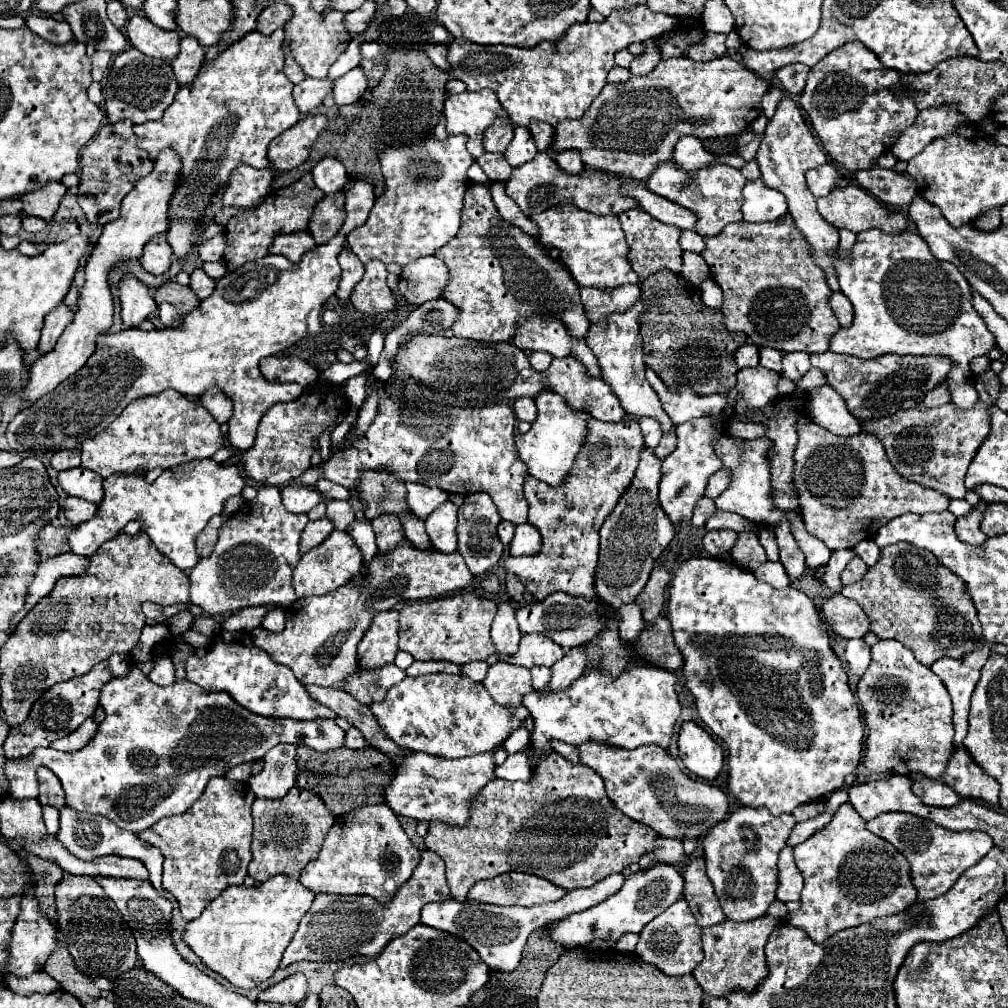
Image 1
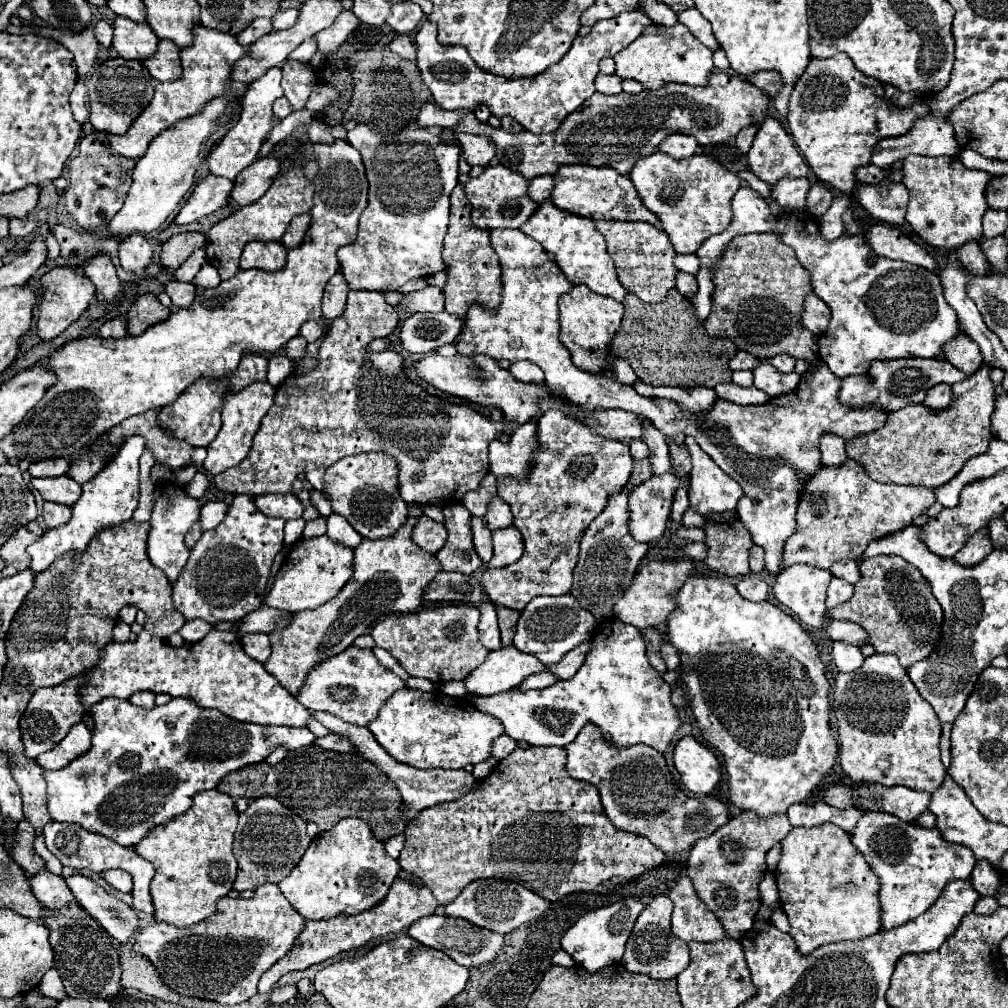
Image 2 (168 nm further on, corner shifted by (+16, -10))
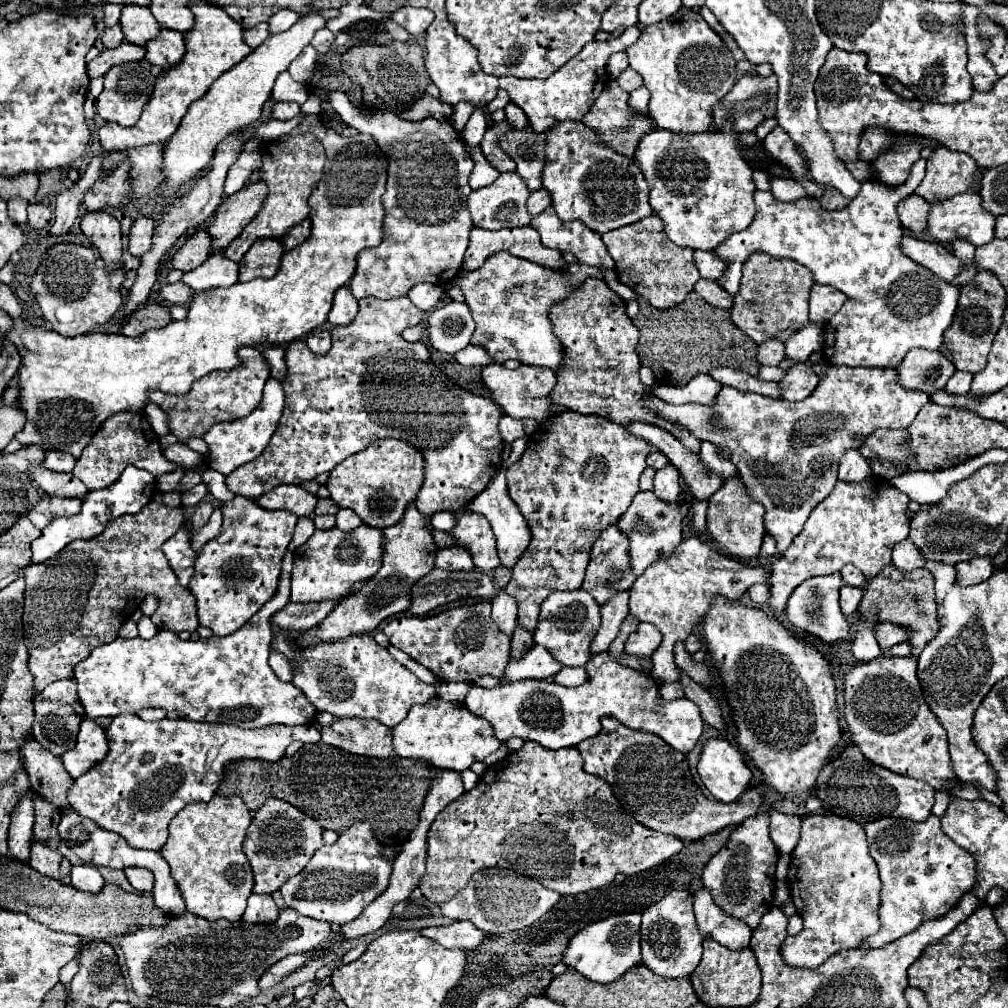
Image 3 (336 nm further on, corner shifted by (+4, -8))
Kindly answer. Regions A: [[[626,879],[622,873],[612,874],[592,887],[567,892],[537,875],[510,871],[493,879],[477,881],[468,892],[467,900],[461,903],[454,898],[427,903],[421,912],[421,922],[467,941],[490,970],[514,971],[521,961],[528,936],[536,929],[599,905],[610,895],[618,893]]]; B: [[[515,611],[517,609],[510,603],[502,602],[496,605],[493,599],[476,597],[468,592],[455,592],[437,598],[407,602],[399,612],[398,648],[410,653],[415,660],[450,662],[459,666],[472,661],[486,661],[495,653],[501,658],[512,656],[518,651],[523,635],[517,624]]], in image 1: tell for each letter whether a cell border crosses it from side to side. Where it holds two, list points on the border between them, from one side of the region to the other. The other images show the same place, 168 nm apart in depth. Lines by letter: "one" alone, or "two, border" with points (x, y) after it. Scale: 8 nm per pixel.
A: two, border (566, 891), (557, 900), (531, 904), (529, 906), (502, 906), (471, 899), (467, 900)
B: two, border (498, 605), (490, 625), (490, 637), (497, 652)

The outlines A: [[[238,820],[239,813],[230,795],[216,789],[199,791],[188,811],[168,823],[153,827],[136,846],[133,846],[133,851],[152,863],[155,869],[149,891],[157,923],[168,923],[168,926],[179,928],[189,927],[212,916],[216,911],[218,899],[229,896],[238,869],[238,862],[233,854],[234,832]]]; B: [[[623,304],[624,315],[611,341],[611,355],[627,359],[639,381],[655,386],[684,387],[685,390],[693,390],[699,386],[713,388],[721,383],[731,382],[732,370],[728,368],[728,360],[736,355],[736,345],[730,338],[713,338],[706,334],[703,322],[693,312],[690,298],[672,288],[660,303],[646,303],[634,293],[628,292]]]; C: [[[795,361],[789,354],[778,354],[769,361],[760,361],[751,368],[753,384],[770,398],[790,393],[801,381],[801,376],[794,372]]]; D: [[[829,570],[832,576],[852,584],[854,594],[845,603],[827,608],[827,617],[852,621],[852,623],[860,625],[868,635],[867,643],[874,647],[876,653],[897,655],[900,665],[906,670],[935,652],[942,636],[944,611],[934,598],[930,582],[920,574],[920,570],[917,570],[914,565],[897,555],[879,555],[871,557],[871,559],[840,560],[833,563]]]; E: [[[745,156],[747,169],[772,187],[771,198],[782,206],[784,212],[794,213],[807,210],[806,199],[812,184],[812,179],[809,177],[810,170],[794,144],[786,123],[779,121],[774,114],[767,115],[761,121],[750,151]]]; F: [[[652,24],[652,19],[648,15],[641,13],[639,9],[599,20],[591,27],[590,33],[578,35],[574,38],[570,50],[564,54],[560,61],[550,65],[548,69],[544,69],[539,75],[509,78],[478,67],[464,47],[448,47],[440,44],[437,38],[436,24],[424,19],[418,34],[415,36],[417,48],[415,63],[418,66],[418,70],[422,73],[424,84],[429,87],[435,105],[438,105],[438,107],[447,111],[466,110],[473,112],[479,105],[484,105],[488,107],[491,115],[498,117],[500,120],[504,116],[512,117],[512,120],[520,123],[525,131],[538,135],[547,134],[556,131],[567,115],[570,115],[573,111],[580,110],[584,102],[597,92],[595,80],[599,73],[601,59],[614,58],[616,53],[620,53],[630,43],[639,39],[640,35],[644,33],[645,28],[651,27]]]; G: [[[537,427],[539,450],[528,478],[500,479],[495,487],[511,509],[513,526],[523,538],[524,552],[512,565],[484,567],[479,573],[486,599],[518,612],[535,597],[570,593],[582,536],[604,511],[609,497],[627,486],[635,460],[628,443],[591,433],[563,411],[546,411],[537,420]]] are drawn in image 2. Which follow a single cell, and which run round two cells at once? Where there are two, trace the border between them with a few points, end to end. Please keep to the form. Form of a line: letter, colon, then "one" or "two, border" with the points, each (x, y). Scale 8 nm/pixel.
A: one
B: one
C: two, border (770, 360), (769, 362), (776, 371), (781, 373), (793, 371)
D: two, border (859, 560), (859, 577), (853, 586)
E: two, border (808, 177), (784, 176), (773, 188)
F: one
G: one

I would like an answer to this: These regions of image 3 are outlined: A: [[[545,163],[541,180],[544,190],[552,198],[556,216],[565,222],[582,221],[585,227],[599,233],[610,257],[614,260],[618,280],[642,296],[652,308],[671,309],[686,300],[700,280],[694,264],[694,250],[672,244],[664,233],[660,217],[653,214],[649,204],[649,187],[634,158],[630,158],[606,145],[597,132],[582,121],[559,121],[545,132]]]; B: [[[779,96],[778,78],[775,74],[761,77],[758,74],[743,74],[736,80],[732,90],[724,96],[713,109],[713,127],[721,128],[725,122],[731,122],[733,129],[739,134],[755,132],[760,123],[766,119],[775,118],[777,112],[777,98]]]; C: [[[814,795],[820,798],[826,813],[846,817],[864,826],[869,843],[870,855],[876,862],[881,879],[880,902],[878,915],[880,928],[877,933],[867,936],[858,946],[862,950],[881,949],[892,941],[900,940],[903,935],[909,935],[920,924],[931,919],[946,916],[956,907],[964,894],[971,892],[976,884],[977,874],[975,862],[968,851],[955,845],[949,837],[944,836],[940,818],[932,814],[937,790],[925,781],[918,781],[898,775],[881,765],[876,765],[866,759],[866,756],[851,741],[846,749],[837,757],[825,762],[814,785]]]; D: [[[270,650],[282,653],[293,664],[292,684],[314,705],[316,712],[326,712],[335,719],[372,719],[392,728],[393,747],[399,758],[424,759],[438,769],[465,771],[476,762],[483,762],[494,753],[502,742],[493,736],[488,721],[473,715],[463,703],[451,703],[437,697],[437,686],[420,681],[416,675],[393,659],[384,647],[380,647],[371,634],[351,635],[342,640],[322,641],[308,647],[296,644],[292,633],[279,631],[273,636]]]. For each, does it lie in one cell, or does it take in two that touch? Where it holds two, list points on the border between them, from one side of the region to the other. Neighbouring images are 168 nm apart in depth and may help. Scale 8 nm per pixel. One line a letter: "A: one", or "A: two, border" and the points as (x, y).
A: two, border (652, 214), (615, 228), (601, 236)
B: one
C: two, border (931, 814), (920, 821), (893, 816), (881, 816), (863, 825)
D: two, border (436, 697), (426, 703), (414, 704), (407, 711), (403, 719), (391, 727)

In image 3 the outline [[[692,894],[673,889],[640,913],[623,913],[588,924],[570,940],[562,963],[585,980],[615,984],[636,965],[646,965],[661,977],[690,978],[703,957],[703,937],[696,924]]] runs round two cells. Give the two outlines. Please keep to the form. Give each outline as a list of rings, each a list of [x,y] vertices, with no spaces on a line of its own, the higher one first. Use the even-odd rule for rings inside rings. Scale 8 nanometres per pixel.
[[[673,889],[641,914],[642,964],[661,977],[690,978],[703,957],[703,937],[696,924],[692,894]]]
[[[623,913],[588,924],[570,940],[561,958],[562,963],[585,980],[597,984],[615,984],[627,971],[642,964],[641,914]]]

